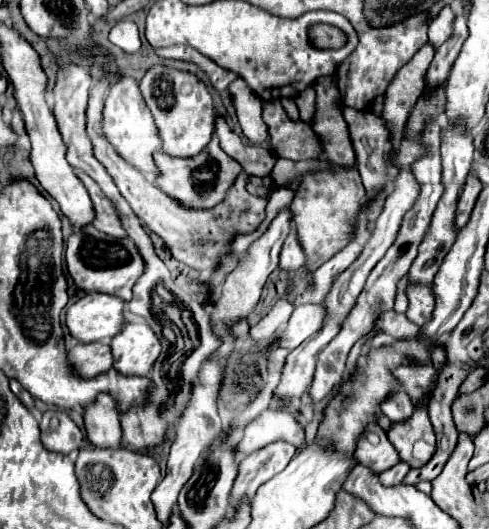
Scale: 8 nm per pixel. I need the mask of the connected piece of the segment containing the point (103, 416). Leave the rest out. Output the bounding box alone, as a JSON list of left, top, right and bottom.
[83,393,121,447]

